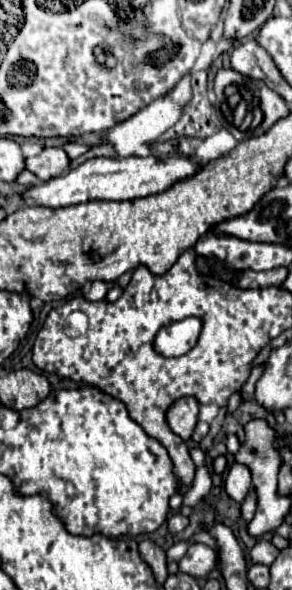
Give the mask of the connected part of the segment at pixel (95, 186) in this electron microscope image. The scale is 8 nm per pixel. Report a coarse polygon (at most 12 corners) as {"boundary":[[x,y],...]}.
{"boundary":[[91,158],[21,198],[63,208],[167,190],[191,158]]}

